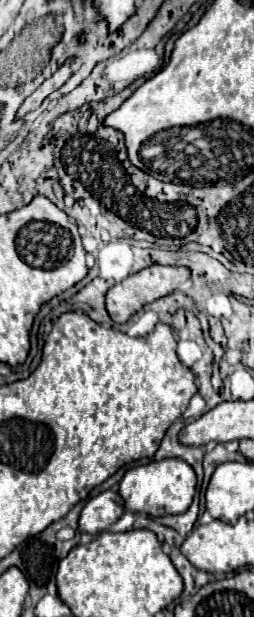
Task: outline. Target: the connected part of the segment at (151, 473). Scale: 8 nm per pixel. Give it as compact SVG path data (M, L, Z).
M168 458L152 464L132 468L124 474L120 482L120 496L124 498L124 508L134 514L146 513L152 517L182 514L188 510L196 492L196 474L180 458Z

